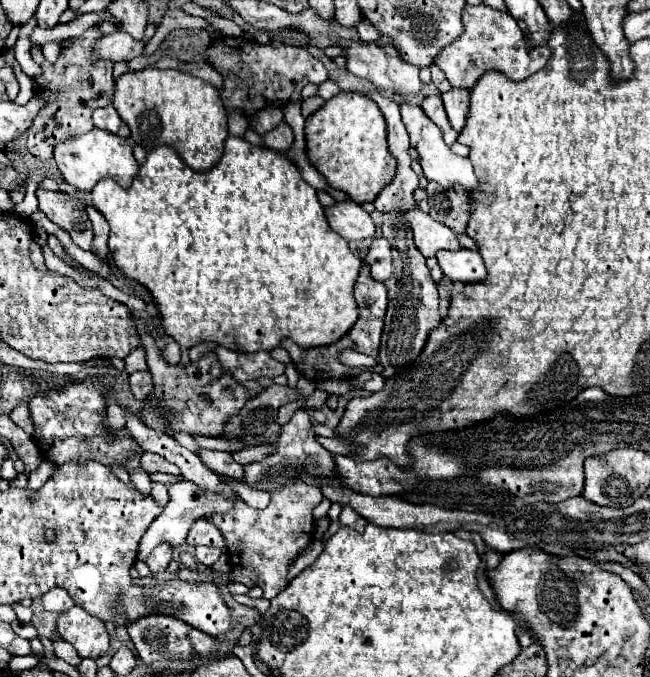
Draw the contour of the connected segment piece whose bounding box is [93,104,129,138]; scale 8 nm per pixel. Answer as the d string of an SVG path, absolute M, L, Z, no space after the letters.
M109 104L107 108L95 110L95 112L93 112L93 122L95 122L95 128L113 132L113 134L123 136L123 138L129 138L129 128L127 128L127 124L119 118L117 110L113 108L113 104Z

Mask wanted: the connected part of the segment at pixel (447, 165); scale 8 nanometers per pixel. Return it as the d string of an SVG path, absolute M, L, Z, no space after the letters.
M409 102L401 104L401 116L403 116L403 124L409 132L411 138L411 148L409 154L413 160L417 160L427 176L427 180L433 180L445 188L453 188L455 184L463 186L467 192L473 192L479 186L479 180L473 172L473 166L469 162L469 158L457 156L455 152L449 150L449 146L443 142L443 134L441 130L427 118L427 114L421 110L421 106L413 106Z

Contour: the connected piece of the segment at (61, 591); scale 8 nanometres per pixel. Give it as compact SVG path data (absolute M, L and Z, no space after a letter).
M53 588L43 596L43 606L45 606L45 610L65 612L71 606L75 606L75 602L73 602L73 598L69 596L69 592L65 588Z

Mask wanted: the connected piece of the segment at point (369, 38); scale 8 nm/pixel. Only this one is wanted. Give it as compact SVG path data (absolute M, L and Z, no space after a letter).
M359 20L355 28L357 28L359 38L361 38L363 42L375 42L375 40L381 38L381 32L379 32L369 20Z

